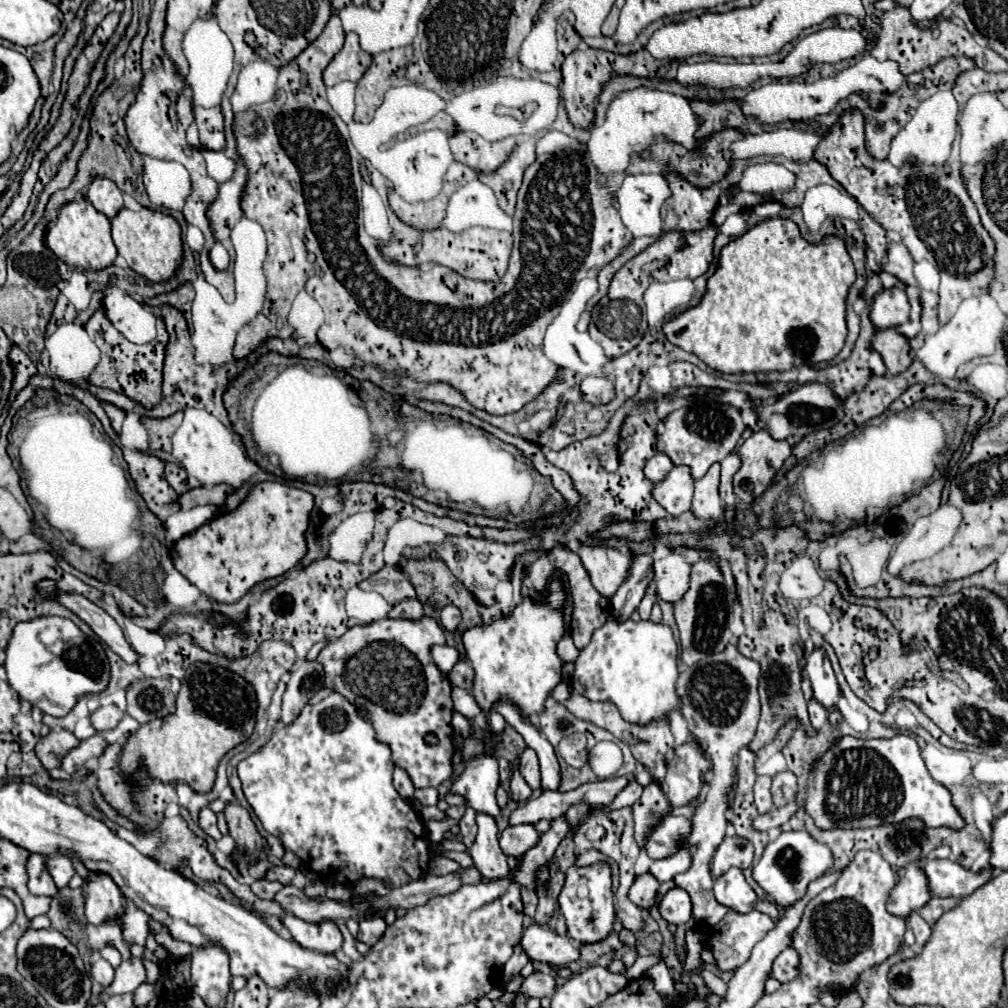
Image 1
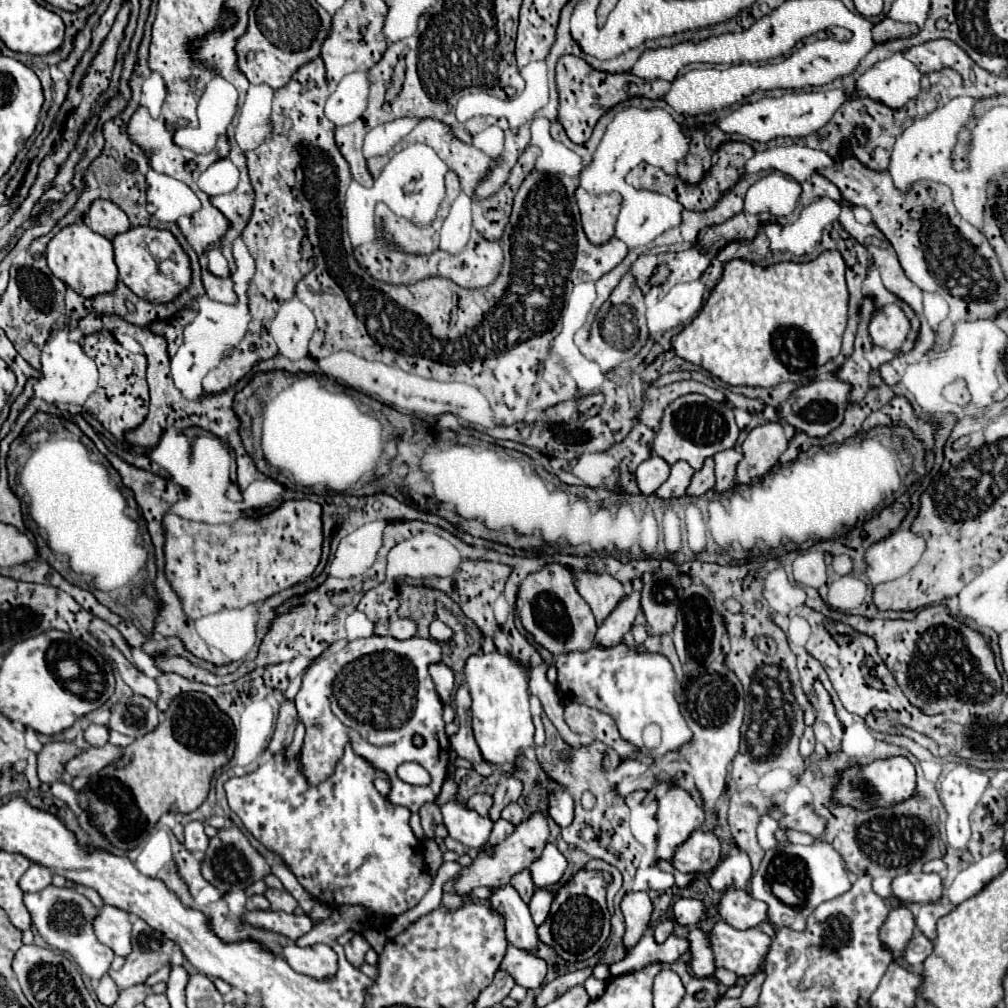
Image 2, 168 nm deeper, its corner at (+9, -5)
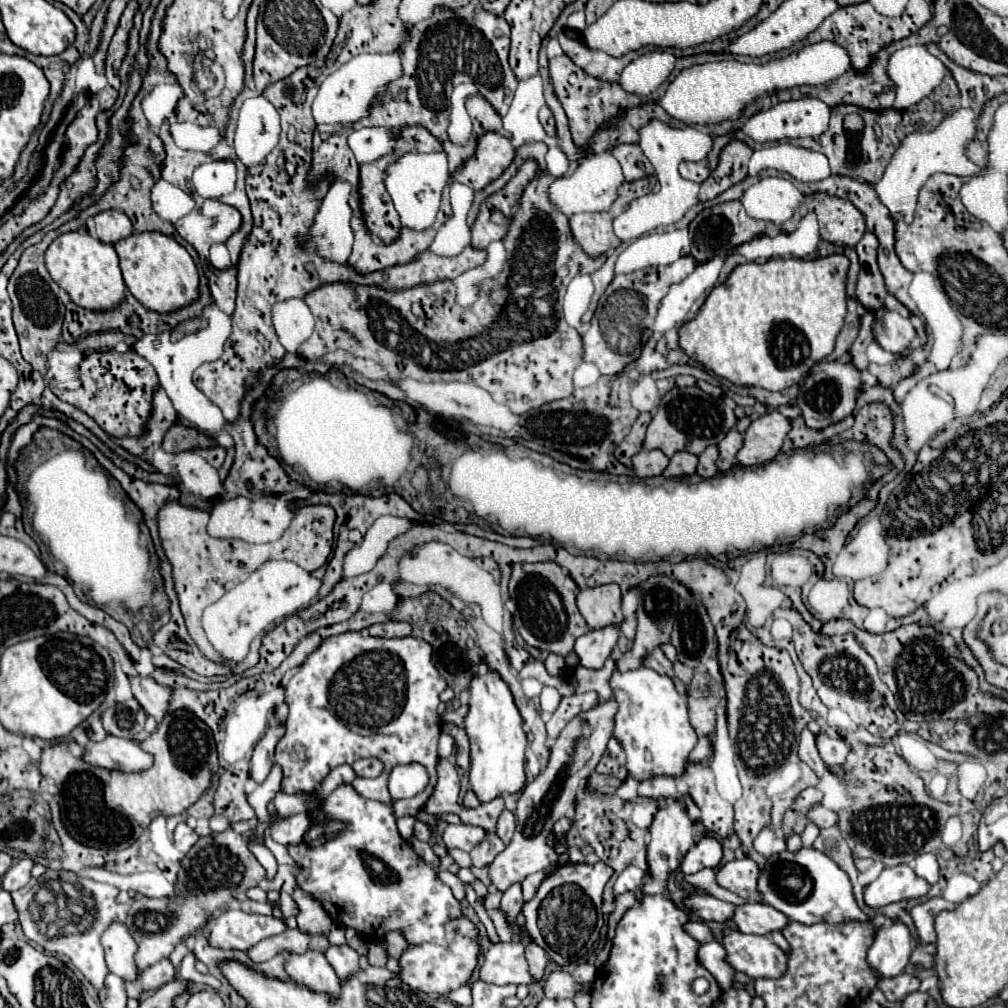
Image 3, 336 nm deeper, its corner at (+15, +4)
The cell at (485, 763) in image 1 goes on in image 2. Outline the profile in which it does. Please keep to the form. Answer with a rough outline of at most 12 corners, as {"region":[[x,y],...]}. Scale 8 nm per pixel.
{"region":[[457,798],[441,806],[451,838],[477,850],[493,822]]}

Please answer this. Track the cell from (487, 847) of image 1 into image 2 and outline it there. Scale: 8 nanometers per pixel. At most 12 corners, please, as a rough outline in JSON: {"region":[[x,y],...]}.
{"region":[[511,884],[489,904],[505,918],[507,942],[535,954],[539,938],[529,906]]}

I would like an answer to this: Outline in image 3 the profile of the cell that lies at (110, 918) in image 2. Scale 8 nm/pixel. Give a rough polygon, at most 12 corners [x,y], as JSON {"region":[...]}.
{"region":[[121,923],[101,937],[111,973],[135,981],[137,943]]}

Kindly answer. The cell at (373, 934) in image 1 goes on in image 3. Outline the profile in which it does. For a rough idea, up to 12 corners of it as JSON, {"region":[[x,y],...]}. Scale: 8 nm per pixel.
{"region":[[347,945],[325,951],[341,983],[359,971],[359,955]]}

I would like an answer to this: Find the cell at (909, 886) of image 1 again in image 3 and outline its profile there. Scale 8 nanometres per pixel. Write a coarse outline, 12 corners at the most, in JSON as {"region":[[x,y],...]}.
{"region":[[903,923],[881,927],[867,953],[879,977],[905,973],[911,935]]}

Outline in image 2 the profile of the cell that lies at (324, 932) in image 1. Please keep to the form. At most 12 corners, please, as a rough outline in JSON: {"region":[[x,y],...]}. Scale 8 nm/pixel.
{"region":[[327,944],[283,946],[295,972],[317,980],[337,972],[337,954]]}

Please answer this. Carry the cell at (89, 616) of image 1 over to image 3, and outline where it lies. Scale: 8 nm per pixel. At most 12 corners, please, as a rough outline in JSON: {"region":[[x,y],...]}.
{"region":[[129,677],[143,711],[157,723],[169,711],[171,693],[151,677]]}

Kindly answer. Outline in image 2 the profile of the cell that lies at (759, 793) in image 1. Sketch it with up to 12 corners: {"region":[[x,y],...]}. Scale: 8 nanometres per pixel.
{"region":[[761,816],[757,826],[759,844],[765,850],[777,846],[777,820]]}

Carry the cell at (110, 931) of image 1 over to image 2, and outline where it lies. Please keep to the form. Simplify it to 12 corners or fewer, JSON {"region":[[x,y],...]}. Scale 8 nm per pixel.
{"region":[[73,888],[27,892],[33,926],[91,980],[115,954],[95,938],[97,908]]}

